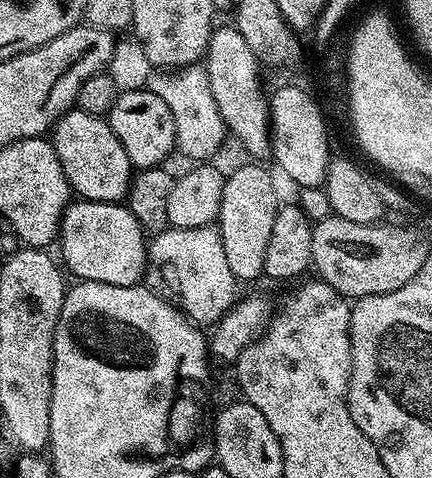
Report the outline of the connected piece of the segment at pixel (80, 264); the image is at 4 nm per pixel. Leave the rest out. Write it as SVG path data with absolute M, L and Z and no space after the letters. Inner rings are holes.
M70 202L61 217L60 243L60 262L64 270L70 276L77 275L73 277L78 280L124 287L136 287L142 282L147 232L129 212L128 206L121 203Z

